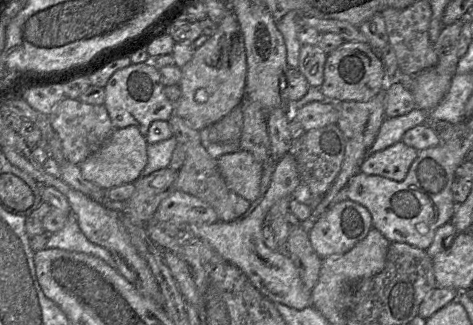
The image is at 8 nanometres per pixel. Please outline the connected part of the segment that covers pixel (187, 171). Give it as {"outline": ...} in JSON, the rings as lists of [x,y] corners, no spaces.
{"outline":[[[175,113],[168,120],[168,124],[173,136],[179,145],[184,147],[186,153],[183,165],[178,170],[175,191],[182,191],[208,203],[215,210],[219,221],[232,222],[241,219],[249,209],[251,202],[228,188],[219,171],[217,160],[213,159],[202,145],[199,131],[189,126]]]}

